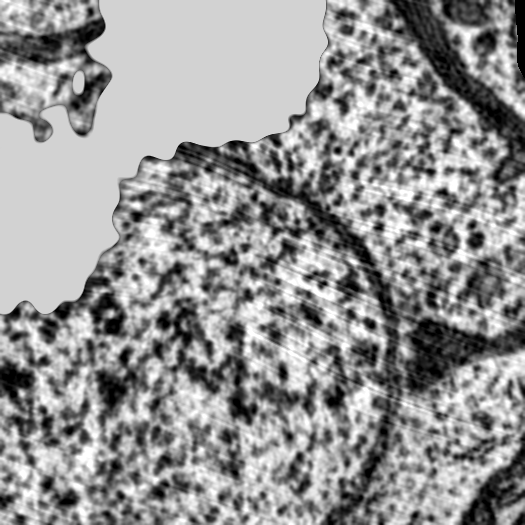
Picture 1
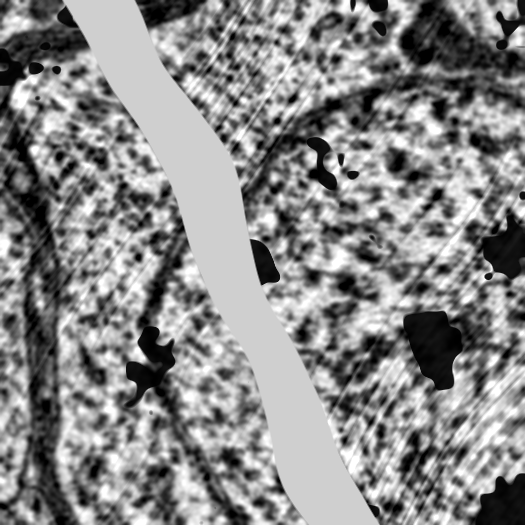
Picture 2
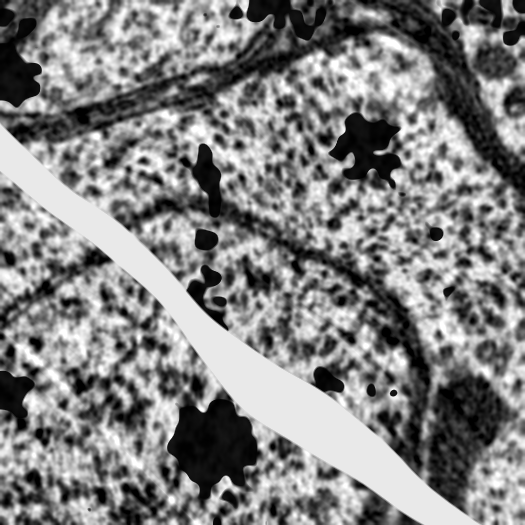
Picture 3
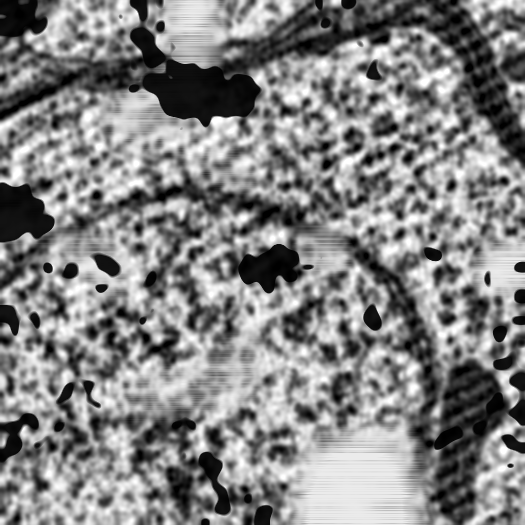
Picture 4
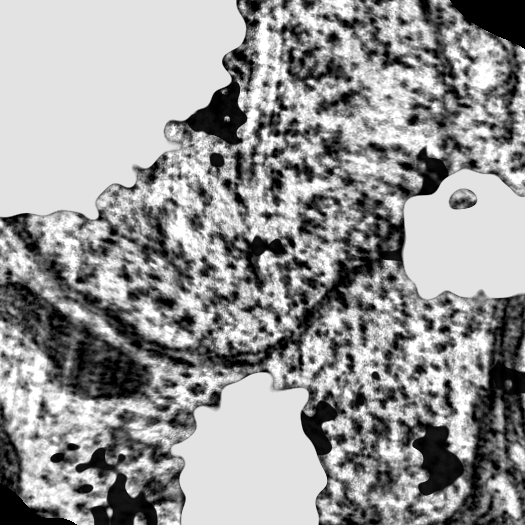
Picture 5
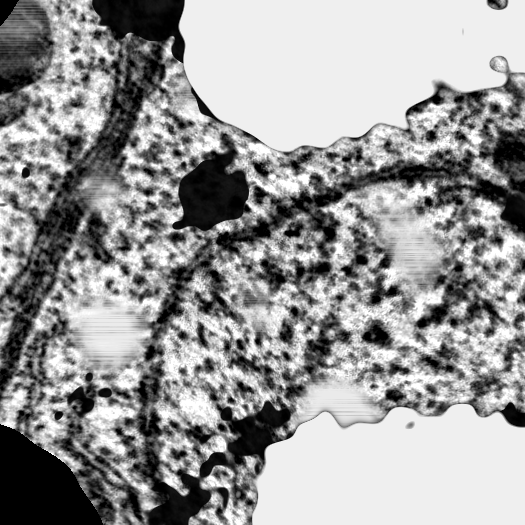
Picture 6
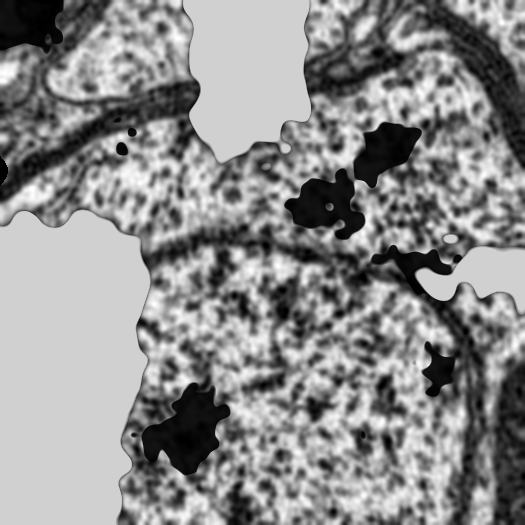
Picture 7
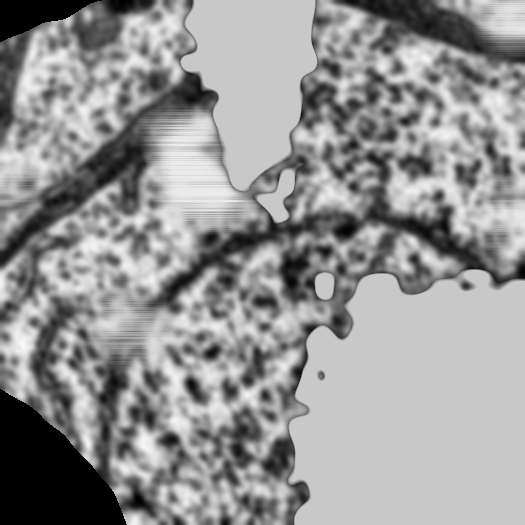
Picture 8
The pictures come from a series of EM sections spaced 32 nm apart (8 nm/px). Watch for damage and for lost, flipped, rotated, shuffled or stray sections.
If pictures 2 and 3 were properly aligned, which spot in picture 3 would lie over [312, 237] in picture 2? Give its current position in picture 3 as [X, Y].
[254, 308]

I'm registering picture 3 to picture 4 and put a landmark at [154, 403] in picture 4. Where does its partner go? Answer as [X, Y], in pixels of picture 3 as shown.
[124, 478]

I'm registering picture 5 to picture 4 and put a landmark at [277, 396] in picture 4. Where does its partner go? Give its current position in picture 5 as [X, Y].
[185, 195]

